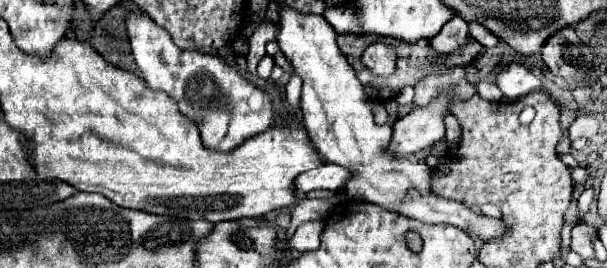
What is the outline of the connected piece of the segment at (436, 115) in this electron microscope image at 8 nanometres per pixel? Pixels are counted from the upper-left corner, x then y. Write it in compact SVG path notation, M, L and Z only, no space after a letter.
M439 95L427 107L417 107L409 115L397 119L389 141L389 153L403 157L437 143L445 135L443 117L449 113L449 101L447 95Z

